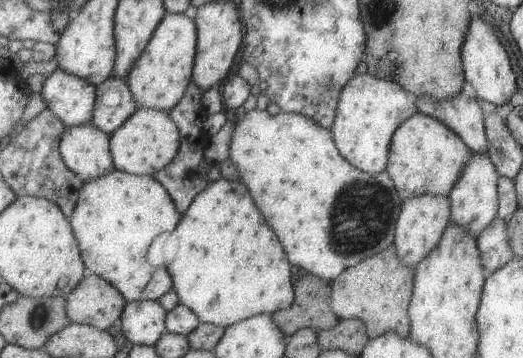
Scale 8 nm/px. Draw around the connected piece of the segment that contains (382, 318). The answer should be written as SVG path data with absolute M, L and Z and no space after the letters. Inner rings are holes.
M393 244L380 250L359 262L352 267L346 268L339 276L336 276L331 282L330 309L339 319L359 319L366 326L366 335L369 339L379 336L387 331L395 331L400 337L407 338L410 333L410 324L408 319L408 306L412 297L412 288L414 283L413 268L405 266L397 256L396 248Z

